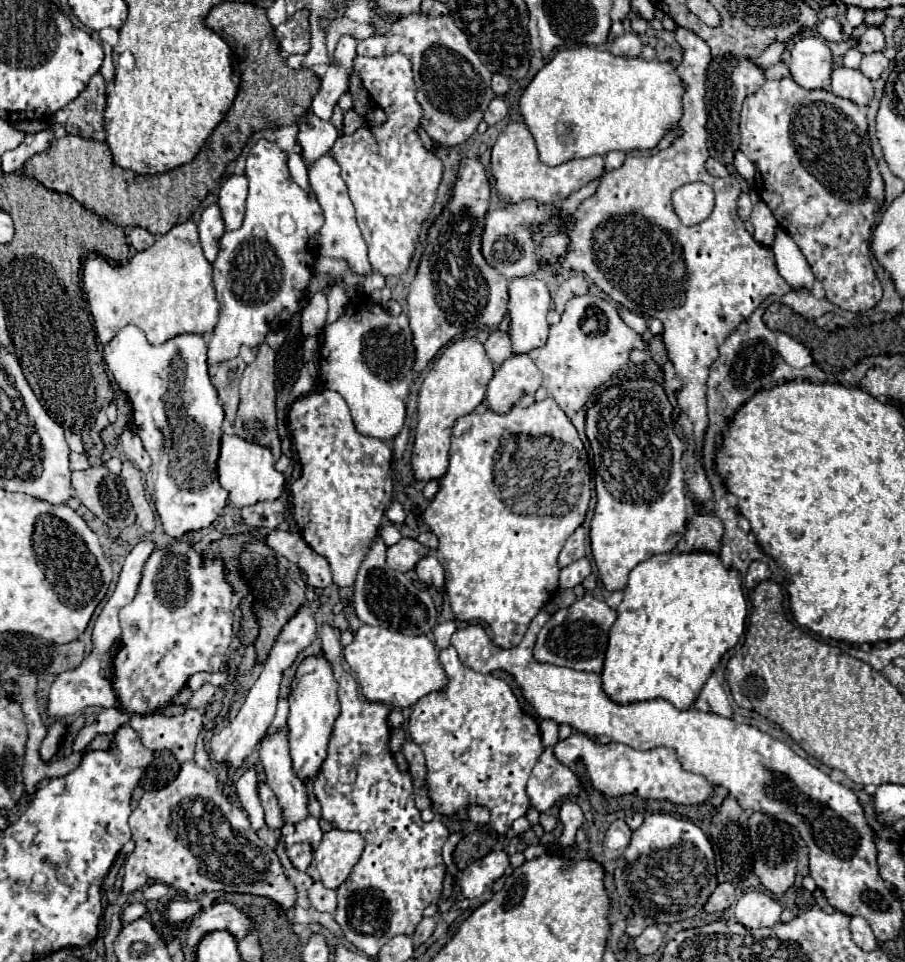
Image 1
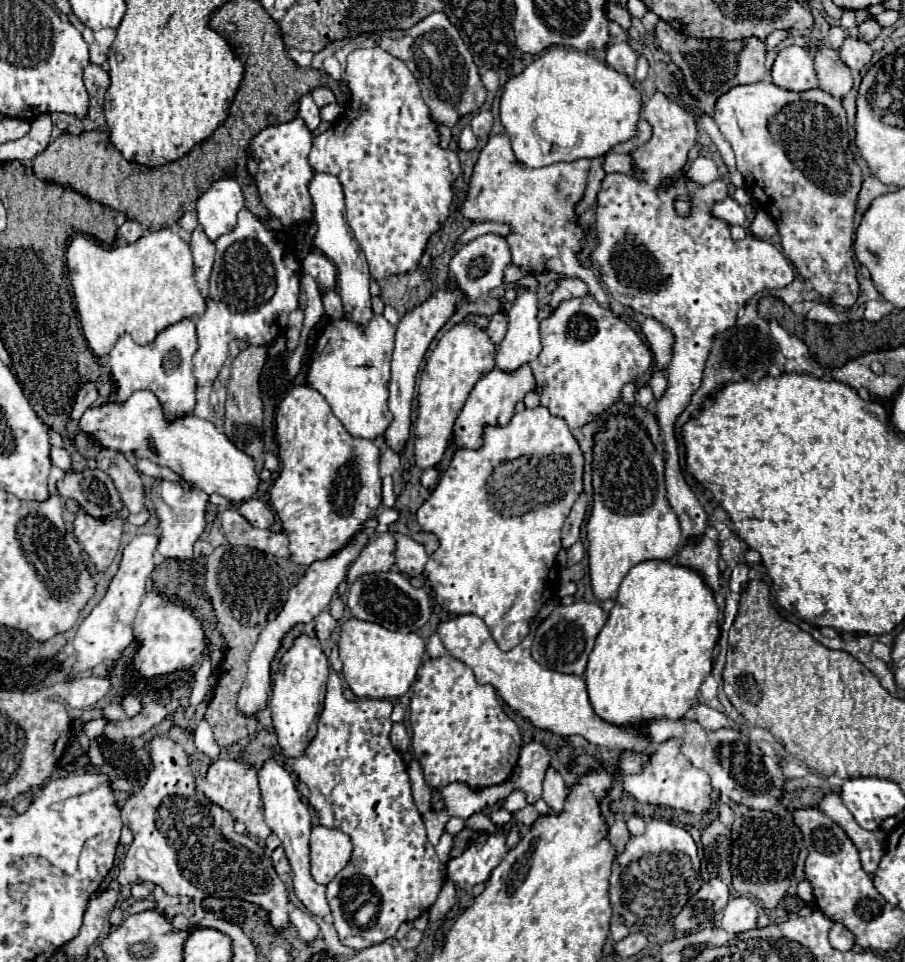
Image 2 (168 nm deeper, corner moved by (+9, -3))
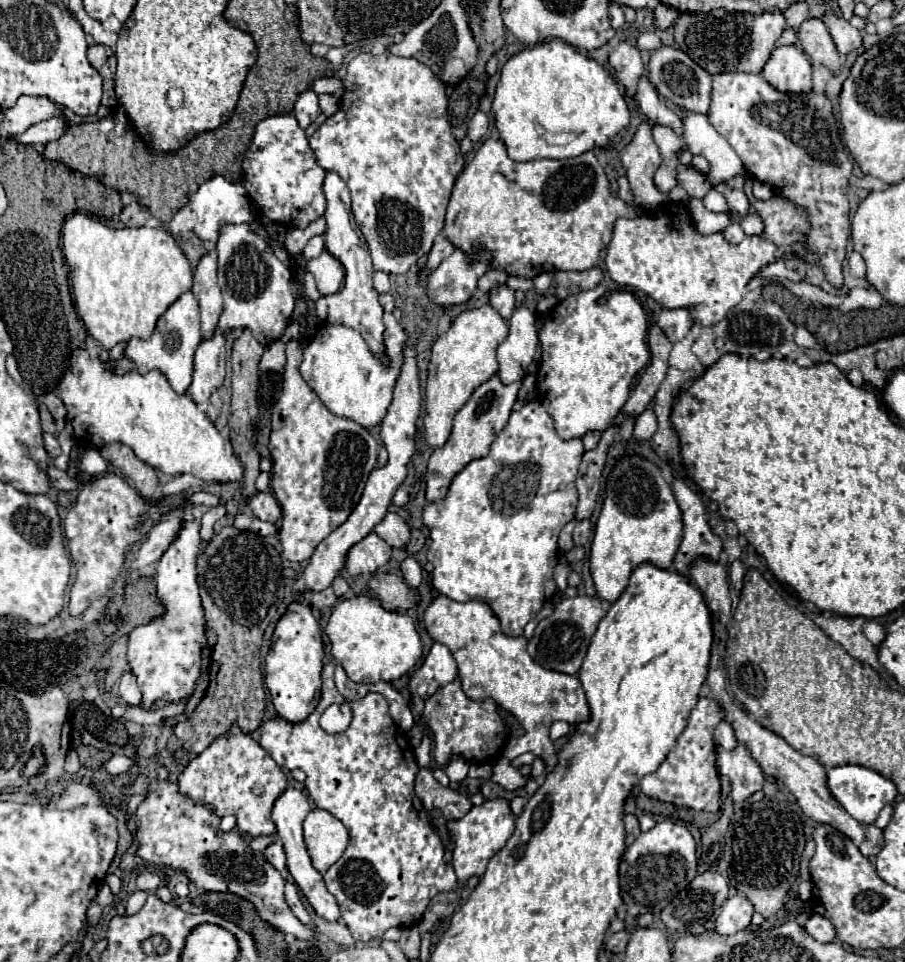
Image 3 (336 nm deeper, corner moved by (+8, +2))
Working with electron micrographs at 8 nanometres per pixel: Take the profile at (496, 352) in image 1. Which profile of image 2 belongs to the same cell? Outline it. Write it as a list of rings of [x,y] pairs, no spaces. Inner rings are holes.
[[[502,311],[494,313],[494,315],[492,315],[492,319],[490,319],[490,325],[488,325],[488,329],[486,329],[494,345],[500,345],[500,341],[502,341],[502,339],[504,339],[504,335],[506,335],[506,327],[508,327],[506,313],[502,313]]]

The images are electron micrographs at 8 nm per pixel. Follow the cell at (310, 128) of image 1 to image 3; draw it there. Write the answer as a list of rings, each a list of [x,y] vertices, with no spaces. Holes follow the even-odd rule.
[[[293,114],[269,116],[257,124],[251,146],[243,158],[243,172],[245,188],[251,200],[263,210],[269,220],[305,228],[309,222],[323,216],[325,196],[321,186],[325,170],[317,166],[305,130],[299,126]]]

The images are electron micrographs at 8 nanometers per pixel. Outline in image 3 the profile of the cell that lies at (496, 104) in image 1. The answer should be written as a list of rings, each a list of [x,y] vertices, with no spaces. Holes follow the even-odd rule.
[[[477,110],[475,116],[469,120],[469,130],[467,130],[467,136],[471,138],[471,142],[477,142],[481,140],[485,134],[487,134],[487,128],[489,128],[489,118],[485,112]]]

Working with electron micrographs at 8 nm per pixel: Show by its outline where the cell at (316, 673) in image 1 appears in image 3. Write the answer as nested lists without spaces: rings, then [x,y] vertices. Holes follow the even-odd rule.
[[[295,602],[277,622],[271,640],[273,644],[265,658],[265,686],[271,692],[271,700],[279,718],[287,720],[289,724],[299,724],[315,710],[315,704],[319,702],[323,672],[321,626],[309,606]]]

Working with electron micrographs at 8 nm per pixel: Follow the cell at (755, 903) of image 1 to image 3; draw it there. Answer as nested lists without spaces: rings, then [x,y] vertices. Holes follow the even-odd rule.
[[[737,894],[721,906],[721,914],[715,922],[715,932],[729,936],[739,930],[745,930],[751,924],[751,916],[753,916],[753,904],[745,896]]]

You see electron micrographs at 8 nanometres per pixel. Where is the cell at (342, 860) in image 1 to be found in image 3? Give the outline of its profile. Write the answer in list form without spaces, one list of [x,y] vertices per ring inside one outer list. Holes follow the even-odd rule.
[[[311,810],[303,822],[305,844],[313,866],[325,874],[329,866],[333,866],[347,848],[347,828],[325,810]]]

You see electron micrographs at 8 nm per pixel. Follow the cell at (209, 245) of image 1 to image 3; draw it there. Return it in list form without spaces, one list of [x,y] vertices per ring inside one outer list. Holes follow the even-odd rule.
[[[207,250],[195,268],[195,298],[201,308],[201,334],[203,338],[209,338],[217,326],[219,314],[223,310],[221,290],[217,286],[217,252]]]

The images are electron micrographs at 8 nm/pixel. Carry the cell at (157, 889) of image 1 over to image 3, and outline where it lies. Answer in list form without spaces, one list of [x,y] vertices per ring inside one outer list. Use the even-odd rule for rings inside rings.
[[[145,870],[143,874],[137,876],[137,890],[143,890],[143,892],[155,892],[161,884],[161,878],[159,874],[153,874],[149,870]]]

